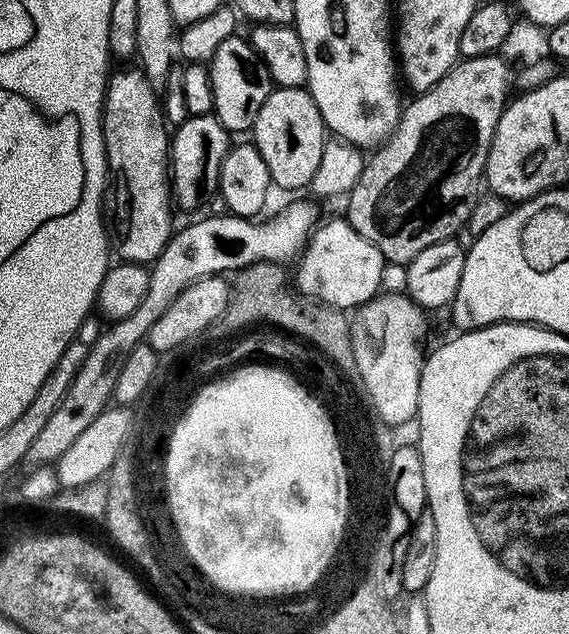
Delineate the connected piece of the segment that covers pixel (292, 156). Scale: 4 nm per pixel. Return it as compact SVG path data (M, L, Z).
M273 87L266 102L262 102L262 110L258 110L250 136L266 162L269 181L275 187L277 184L280 188L307 189L311 185L314 170L318 170L318 162L322 162L326 129L322 114L307 87Z

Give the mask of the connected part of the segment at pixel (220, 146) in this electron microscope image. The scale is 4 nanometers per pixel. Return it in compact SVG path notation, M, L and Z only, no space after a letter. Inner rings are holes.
M215 114L188 116L175 125L170 136L170 192L175 203L184 208L201 207L200 191L212 194L220 182L220 167L230 147L230 133Z

